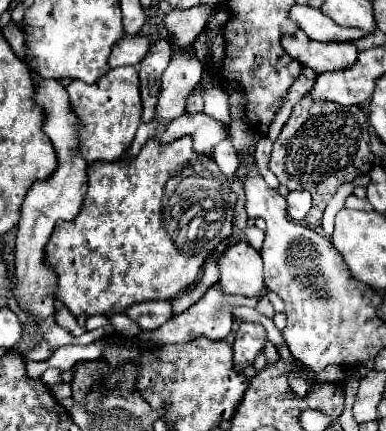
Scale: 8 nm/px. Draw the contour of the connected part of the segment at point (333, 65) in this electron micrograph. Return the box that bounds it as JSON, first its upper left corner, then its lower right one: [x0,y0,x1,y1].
[282,32,358,74]

